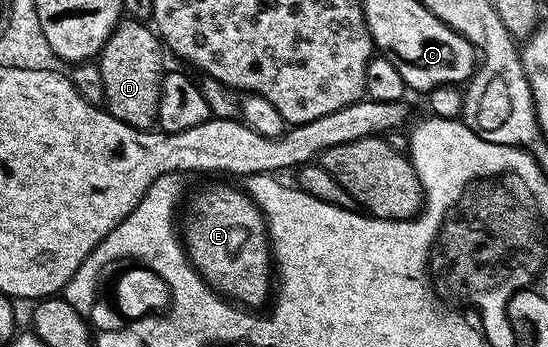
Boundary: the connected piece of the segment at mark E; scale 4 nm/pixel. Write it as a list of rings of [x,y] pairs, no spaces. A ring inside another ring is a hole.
[[[239,186],[236,187],[208,187],[205,189],[205,191],[200,191],[197,193],[196,200],[193,201],[192,208],[190,208],[188,211],[188,224],[186,224],[184,227],[184,233],[182,229],[182,246],[188,256],[189,262],[193,264],[198,274],[200,274],[200,276],[206,280],[209,287],[213,287],[216,291],[219,291],[225,299],[237,305],[243,305],[248,309],[260,309],[269,302],[270,283],[268,287],[268,275],[270,279],[270,276],[274,271],[274,260],[270,250],[270,244],[268,242],[268,225],[264,215],[262,212],[260,212],[259,205],[249,197],[247,191],[241,189]]]

